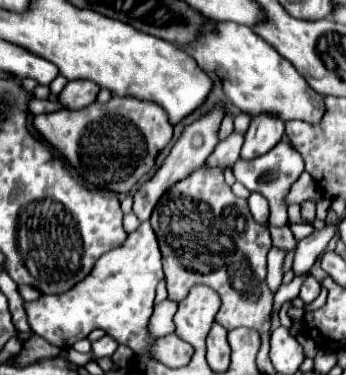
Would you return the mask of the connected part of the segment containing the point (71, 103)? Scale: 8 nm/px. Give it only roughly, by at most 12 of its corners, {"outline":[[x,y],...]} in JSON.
{"outline":[[89,79],[69,81],[59,95],[67,109],[83,109],[101,87]]}

